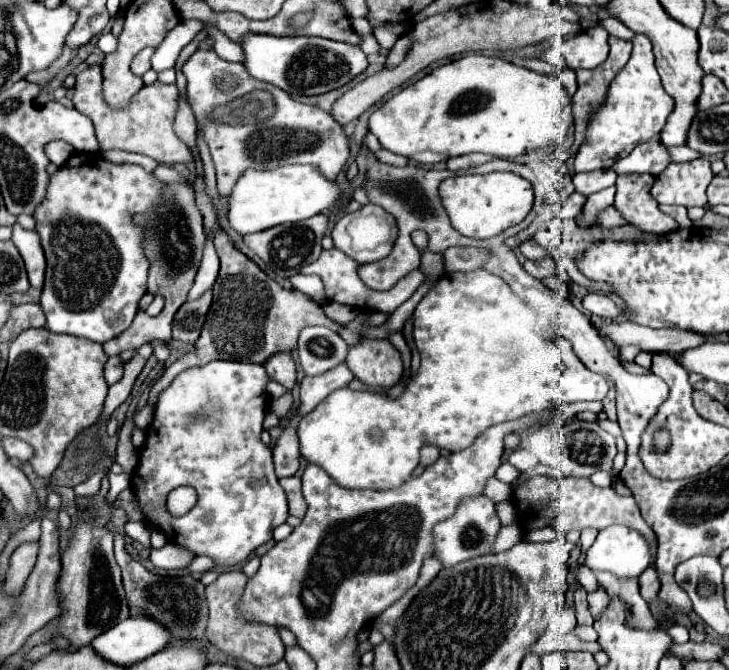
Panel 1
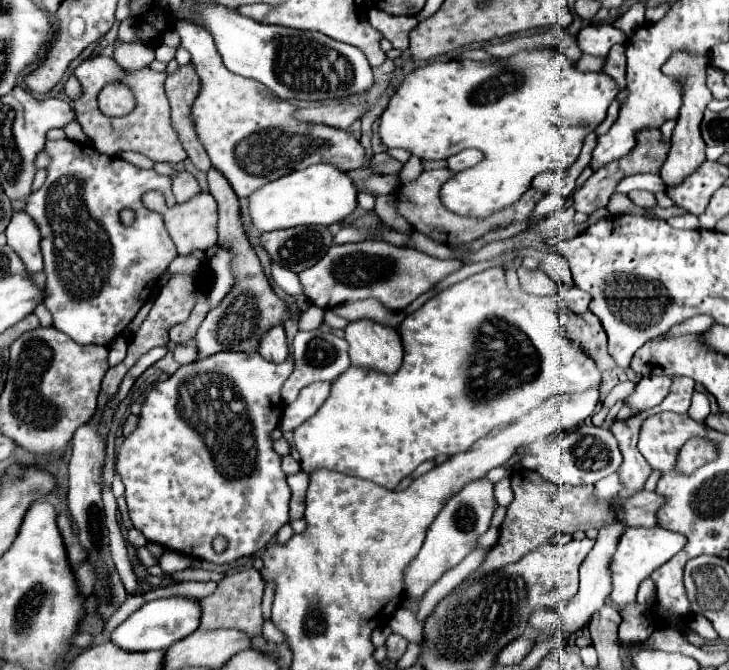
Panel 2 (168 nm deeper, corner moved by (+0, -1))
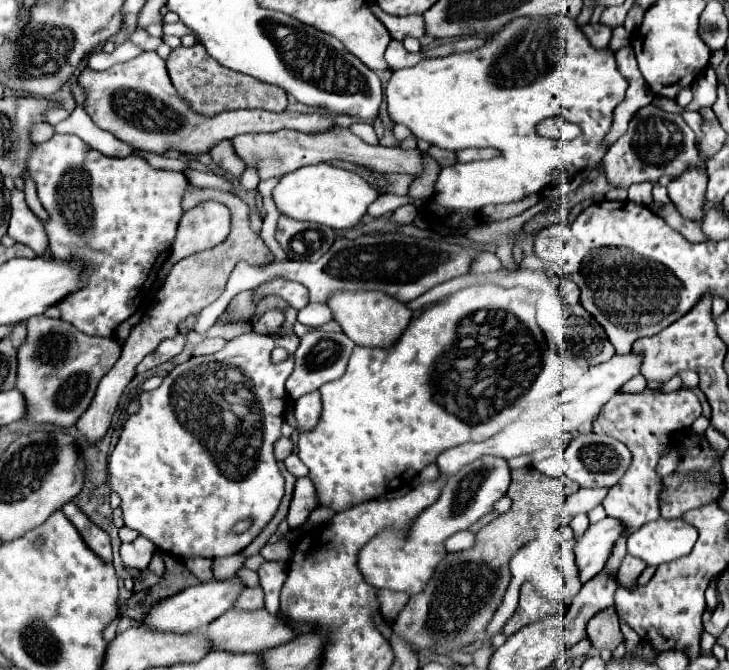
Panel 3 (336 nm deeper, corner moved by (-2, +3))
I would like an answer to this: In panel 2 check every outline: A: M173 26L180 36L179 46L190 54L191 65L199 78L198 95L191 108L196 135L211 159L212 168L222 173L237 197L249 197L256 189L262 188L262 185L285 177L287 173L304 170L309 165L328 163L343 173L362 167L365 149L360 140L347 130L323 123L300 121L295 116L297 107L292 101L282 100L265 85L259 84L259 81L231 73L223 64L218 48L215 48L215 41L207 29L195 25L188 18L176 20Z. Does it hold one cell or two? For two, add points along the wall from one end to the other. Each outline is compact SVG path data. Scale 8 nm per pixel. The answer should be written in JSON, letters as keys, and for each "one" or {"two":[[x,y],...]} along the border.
{"A":"one"}

